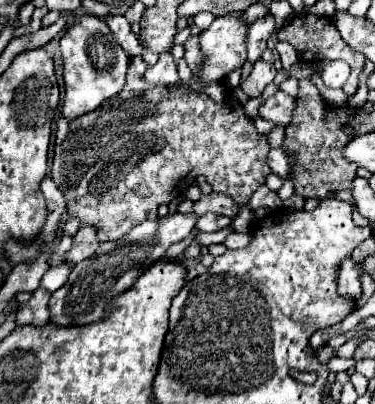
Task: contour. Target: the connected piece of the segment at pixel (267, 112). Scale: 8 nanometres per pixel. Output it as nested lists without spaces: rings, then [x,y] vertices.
[[[278,90],[274,96],[266,98],[260,104],[260,116],[274,122],[274,124],[288,124],[292,118],[292,110],[296,106],[296,100],[288,94],[284,94],[282,90]]]

